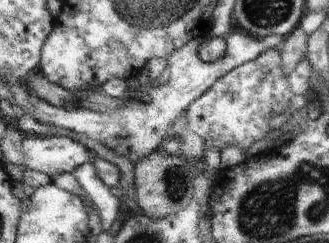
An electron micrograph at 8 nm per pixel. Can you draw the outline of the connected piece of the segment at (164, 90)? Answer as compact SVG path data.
M237 27L225 36L227 52L215 62L203 61L198 54L199 44L204 38L191 40L186 47L179 48L168 58L166 70L168 81L151 90L151 102L125 99L125 106L115 112L96 112L77 108L62 108L43 101L30 91L27 104L21 105L24 114L38 122L87 135L87 138L101 142L115 154L127 157L131 164L139 163L157 151L171 137L170 130L178 118L199 96L210 91L222 77L236 67L258 59L263 52L275 50L281 54L287 36L269 36L263 40L249 36Z

